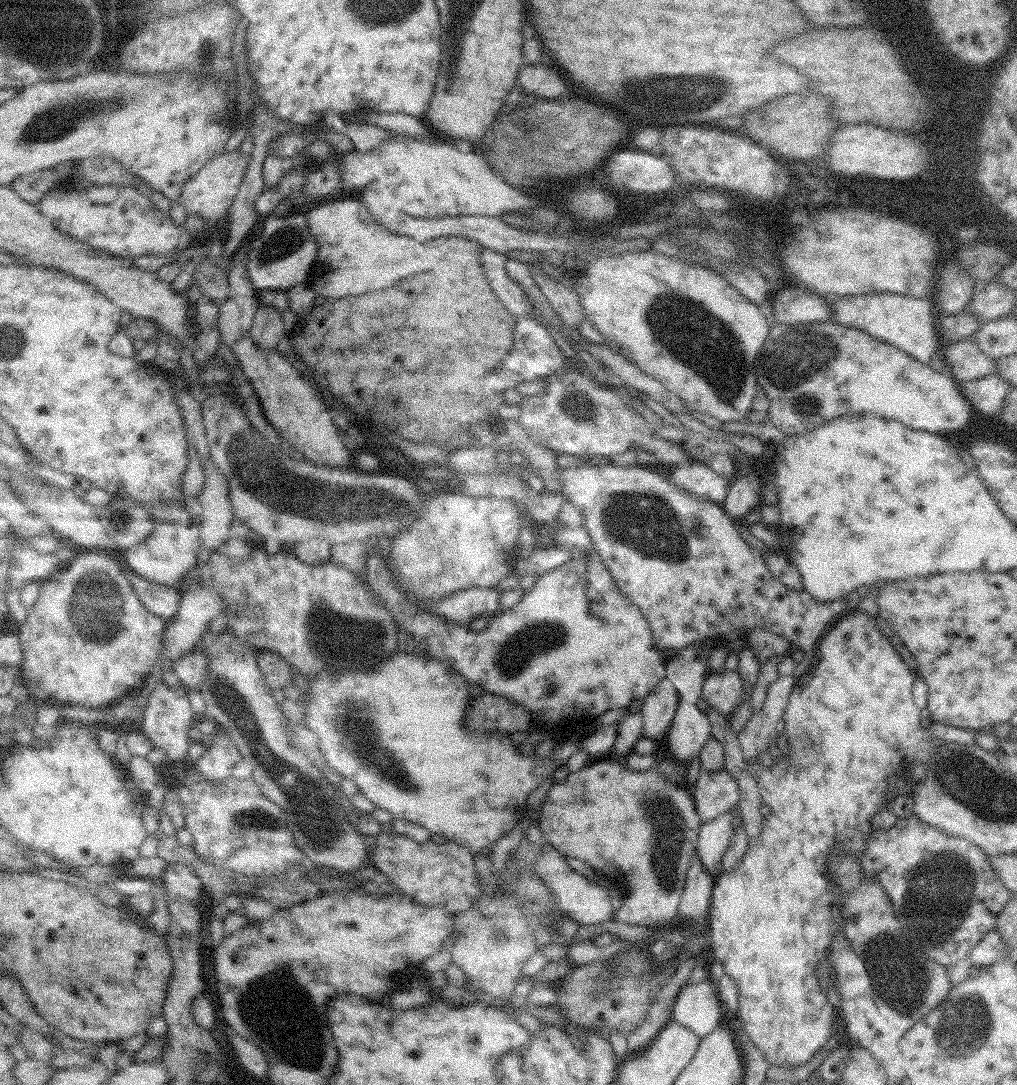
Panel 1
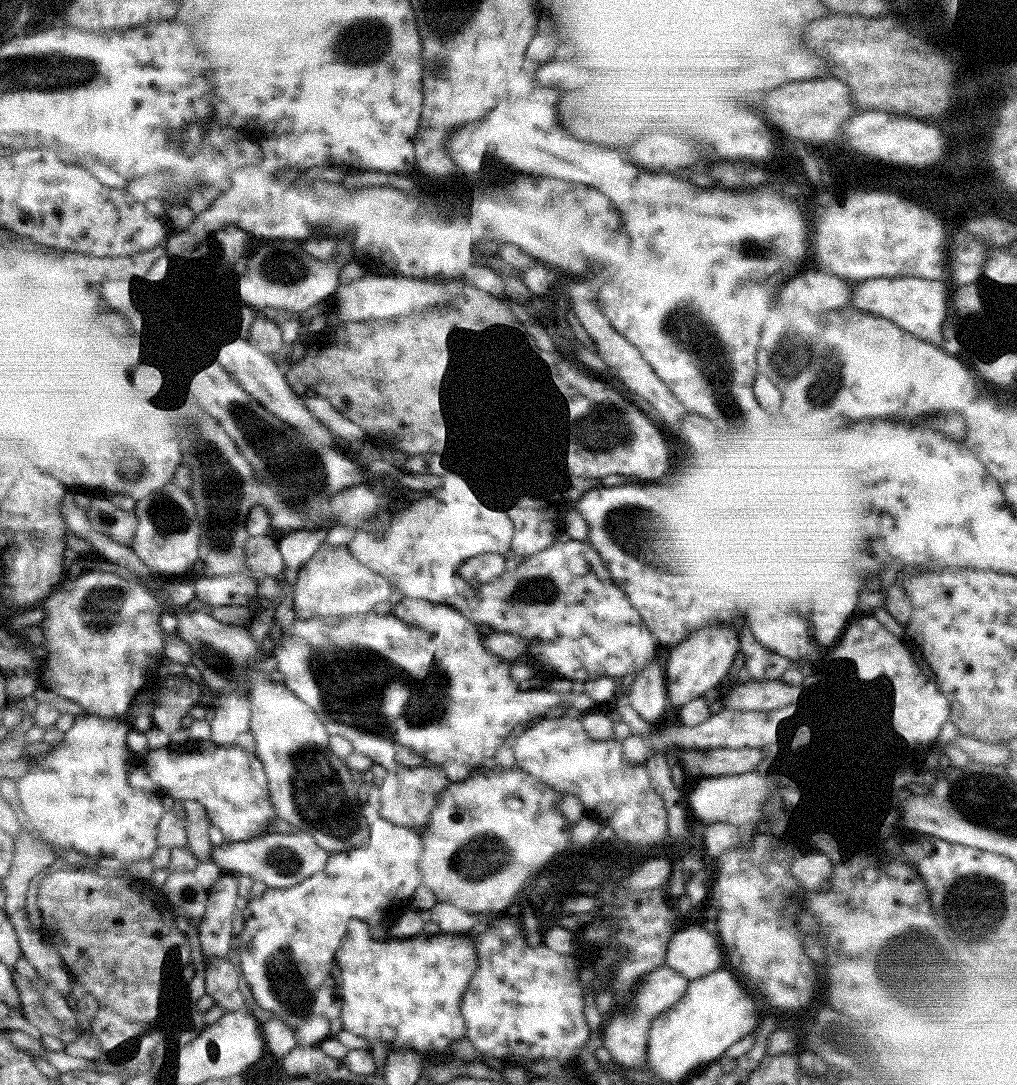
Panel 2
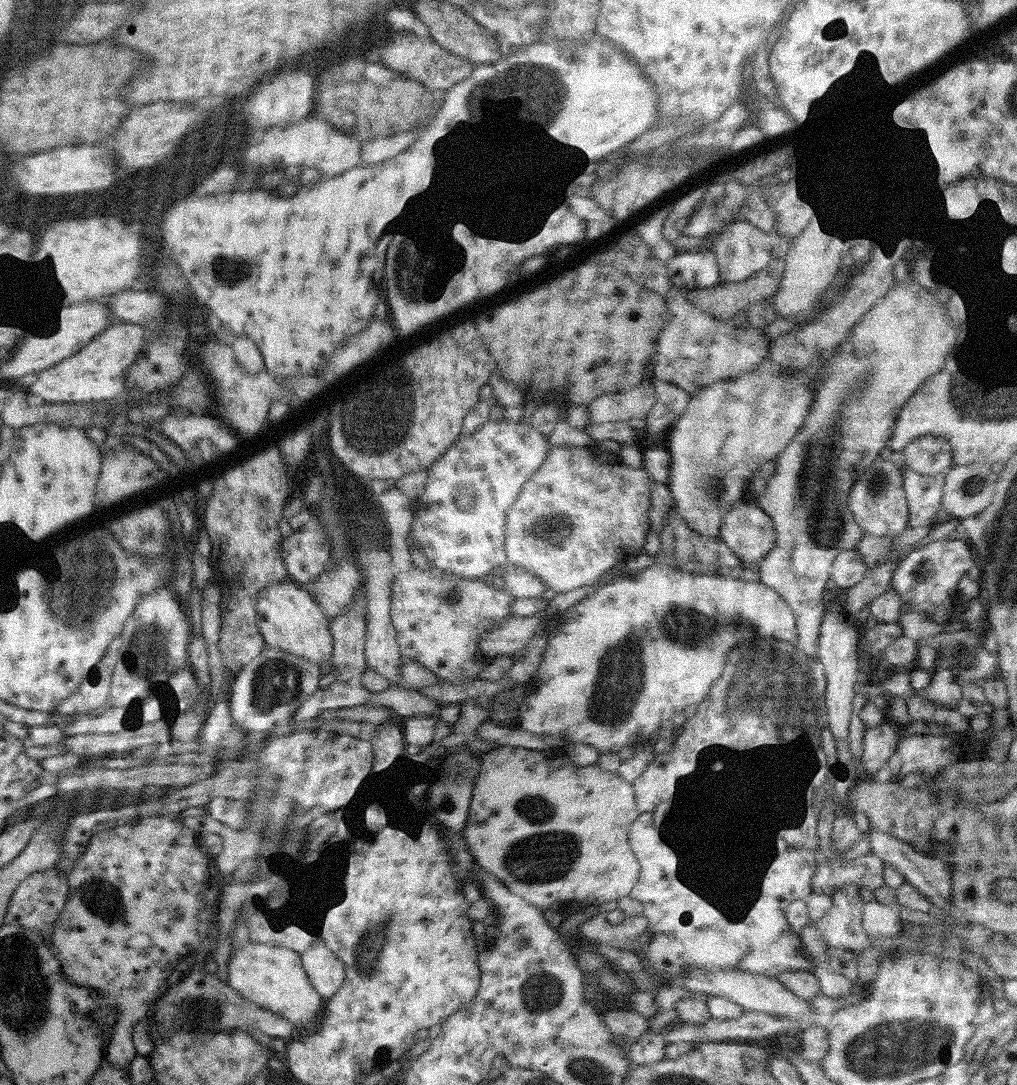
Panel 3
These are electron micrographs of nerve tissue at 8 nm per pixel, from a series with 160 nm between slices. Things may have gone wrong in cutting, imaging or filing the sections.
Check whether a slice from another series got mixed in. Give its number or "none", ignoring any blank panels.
none

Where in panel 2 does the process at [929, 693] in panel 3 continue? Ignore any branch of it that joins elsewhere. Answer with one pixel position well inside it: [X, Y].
[78, 796]

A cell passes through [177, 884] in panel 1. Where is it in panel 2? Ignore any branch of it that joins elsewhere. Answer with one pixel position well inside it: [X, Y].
[200, 845]

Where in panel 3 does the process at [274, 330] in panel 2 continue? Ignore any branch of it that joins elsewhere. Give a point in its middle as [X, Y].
[739, 252]

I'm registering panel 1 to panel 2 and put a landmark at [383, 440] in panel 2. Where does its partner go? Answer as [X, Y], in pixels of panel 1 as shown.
[370, 406]

